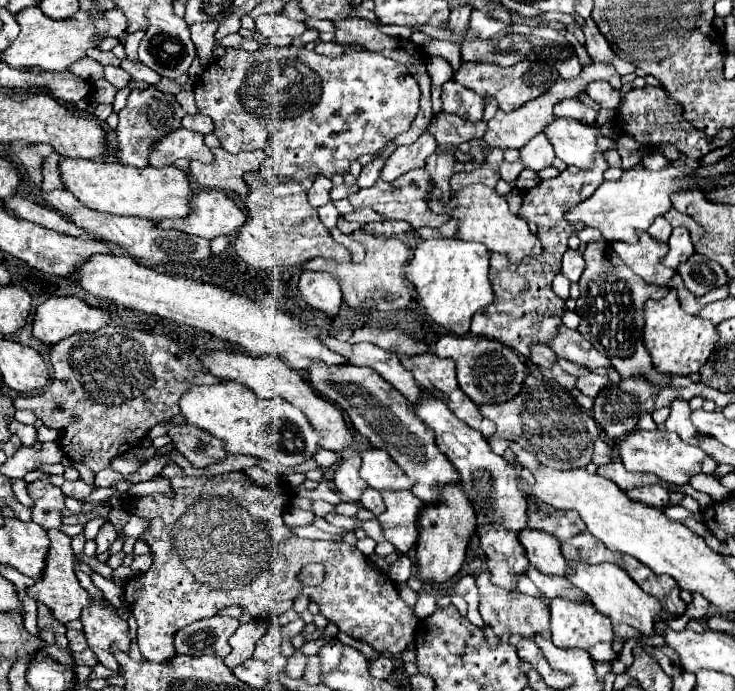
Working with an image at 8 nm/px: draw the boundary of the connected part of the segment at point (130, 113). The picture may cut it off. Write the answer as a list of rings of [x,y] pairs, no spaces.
[[[154,86],[148,90],[132,90],[128,96],[128,104],[124,110],[118,112],[118,128],[116,128],[116,152],[114,156],[130,166],[144,168],[148,166],[148,152],[152,144],[166,136],[168,132],[180,128],[180,120],[184,116],[184,110],[180,104],[176,104],[174,96],[158,92]]]

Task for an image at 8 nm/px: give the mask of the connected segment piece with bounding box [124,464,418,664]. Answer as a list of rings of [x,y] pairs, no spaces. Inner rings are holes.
[[[168,464],[168,466],[162,470],[162,474],[164,474],[166,478],[170,478],[172,488],[174,488],[174,498],[166,498],[166,496],[162,496],[162,494],[152,494],[152,496],[128,498],[128,504],[126,504],[126,510],[128,510],[130,514],[148,520],[148,528],[140,534],[140,540],[144,540],[144,542],[150,546],[152,558],[154,558],[154,562],[152,562],[152,566],[148,568],[148,572],[132,576],[132,580],[124,586],[124,598],[126,598],[126,602],[130,604],[132,616],[134,616],[136,622],[138,622],[138,646],[140,646],[140,652],[142,652],[142,656],[144,656],[146,660],[156,662],[156,664],[166,664],[168,660],[172,660],[172,656],[176,654],[174,644],[172,644],[174,634],[176,634],[180,628],[184,628],[184,626],[188,626],[188,624],[192,624],[192,622],[196,622],[196,620],[210,618],[210,616],[218,614],[222,608],[240,606],[240,608],[242,608],[242,614],[248,614],[250,618],[254,618],[254,620],[268,620],[268,616],[270,616],[270,618],[272,618],[272,616],[280,616],[280,614],[284,614],[286,610],[290,610],[292,600],[294,600],[298,594],[304,594],[304,596],[308,596],[312,602],[316,602],[316,604],[320,606],[320,614],[322,614],[328,622],[334,622],[334,624],[340,628],[340,632],[346,632],[348,636],[352,636],[352,638],[356,638],[356,640],[368,642],[368,644],[370,644],[372,648],[376,648],[380,654],[396,656],[396,654],[404,652],[406,646],[414,640],[414,632],[416,632],[416,624],[418,624],[418,622],[414,620],[414,610],[408,608],[408,606],[402,602],[402,598],[398,596],[398,590],[396,590],[394,582],[388,578],[388,574],[376,572],[374,566],[372,566],[372,562],[368,562],[366,556],[364,556],[356,546],[346,544],[346,542],[304,540],[304,538],[294,536],[294,534],[288,530],[288,526],[286,526],[284,520],[282,520],[282,512],[284,512],[286,504],[291,501],[291,496],[288,496],[288,494],[280,494],[280,492],[276,492],[276,490],[272,490],[272,488],[260,488],[260,486],[256,486],[256,484],[250,486],[250,484],[246,484],[246,476],[240,474],[240,472],[230,472],[230,474],[222,474],[222,476],[216,476],[216,478],[210,478],[210,480],[208,480],[208,478],[190,478],[190,476],[186,476],[184,470],[178,468],[176,464]],[[270,542],[272,542],[274,552],[276,552],[272,566],[270,566]],[[310,562],[320,562],[320,564],[326,566],[326,578],[324,578],[324,582],[322,582],[320,586],[316,586],[316,588],[304,586],[304,584],[300,584],[300,580],[296,578],[298,572],[300,572],[300,568],[306,566],[306,564],[310,564]]]

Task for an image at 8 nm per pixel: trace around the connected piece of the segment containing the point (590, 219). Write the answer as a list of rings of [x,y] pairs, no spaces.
[[[636,166],[632,170],[626,170],[616,182],[604,180],[588,200],[582,200],[576,204],[576,208],[570,208],[568,216],[564,218],[568,222],[584,222],[590,228],[598,228],[608,242],[636,244],[638,234],[646,232],[656,216],[662,216],[672,208],[670,196],[682,188],[692,188],[688,184],[682,186],[678,178],[684,176],[674,166],[660,172],[648,172],[642,166]]]

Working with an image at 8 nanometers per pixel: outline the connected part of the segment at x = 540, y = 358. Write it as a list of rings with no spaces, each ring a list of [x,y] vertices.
[[[534,344],[530,348],[530,360],[538,366],[544,366],[544,368],[550,368],[554,362],[556,362],[556,354],[544,346],[544,344]]]

